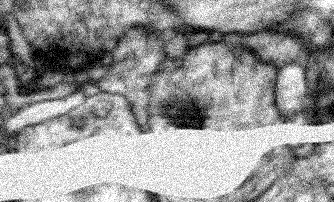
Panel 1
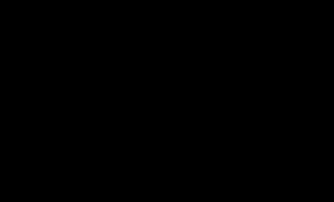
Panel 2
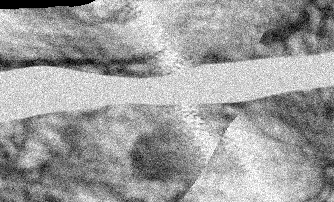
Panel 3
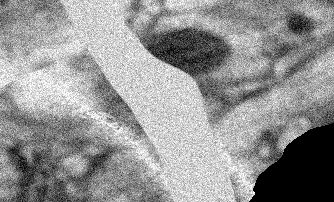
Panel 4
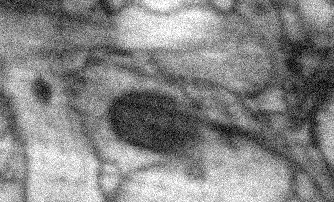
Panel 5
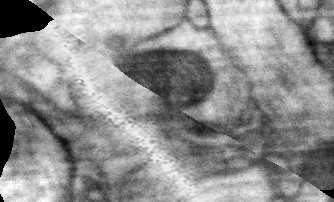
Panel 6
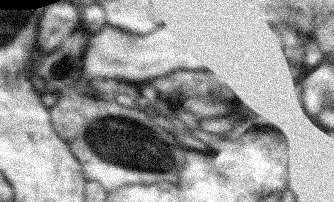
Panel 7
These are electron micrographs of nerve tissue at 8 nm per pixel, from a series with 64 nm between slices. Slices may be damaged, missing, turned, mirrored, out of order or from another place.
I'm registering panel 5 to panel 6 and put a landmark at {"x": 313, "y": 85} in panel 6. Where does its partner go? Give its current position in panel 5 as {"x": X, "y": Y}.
{"x": 16, "y": 76}

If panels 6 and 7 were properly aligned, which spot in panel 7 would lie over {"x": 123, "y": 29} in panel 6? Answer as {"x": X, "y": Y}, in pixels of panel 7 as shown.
{"x": 169, "y": 198}

